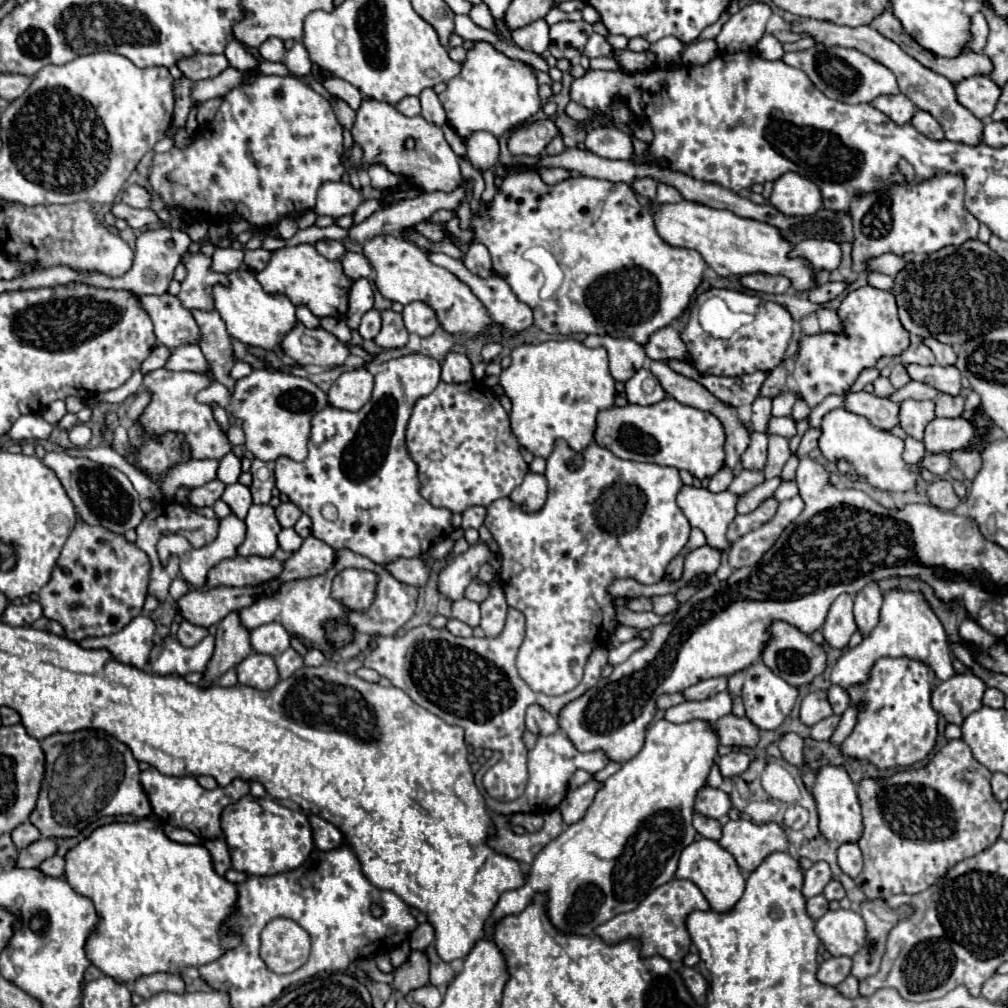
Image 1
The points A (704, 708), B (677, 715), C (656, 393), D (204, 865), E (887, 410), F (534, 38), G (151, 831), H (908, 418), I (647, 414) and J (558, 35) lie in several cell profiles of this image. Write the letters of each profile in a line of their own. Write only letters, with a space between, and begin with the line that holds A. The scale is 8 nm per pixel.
A B
C
D G
E
F
H
I
J

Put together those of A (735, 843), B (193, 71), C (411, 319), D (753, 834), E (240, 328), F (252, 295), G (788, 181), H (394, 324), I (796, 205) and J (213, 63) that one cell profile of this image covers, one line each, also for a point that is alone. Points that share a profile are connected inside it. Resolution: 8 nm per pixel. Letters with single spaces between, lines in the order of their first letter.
A D
B J
C
E F
G I
H

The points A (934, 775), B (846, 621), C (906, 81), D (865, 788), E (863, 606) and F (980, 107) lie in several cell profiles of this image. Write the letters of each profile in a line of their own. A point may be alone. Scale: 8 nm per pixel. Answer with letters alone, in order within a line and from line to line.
A D
B
C
E
F

